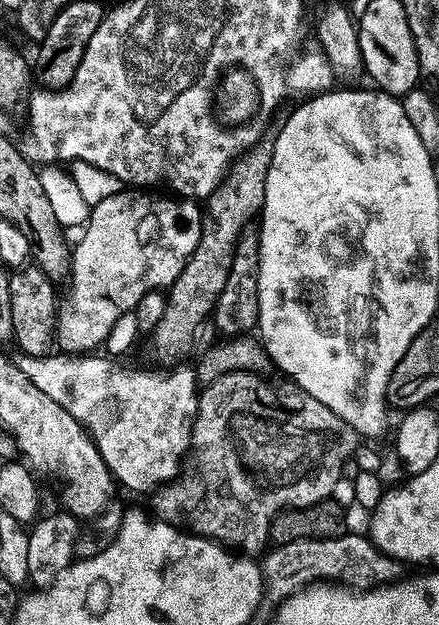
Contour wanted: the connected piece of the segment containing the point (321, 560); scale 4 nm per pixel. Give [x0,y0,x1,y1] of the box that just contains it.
[261,533,404,605]

